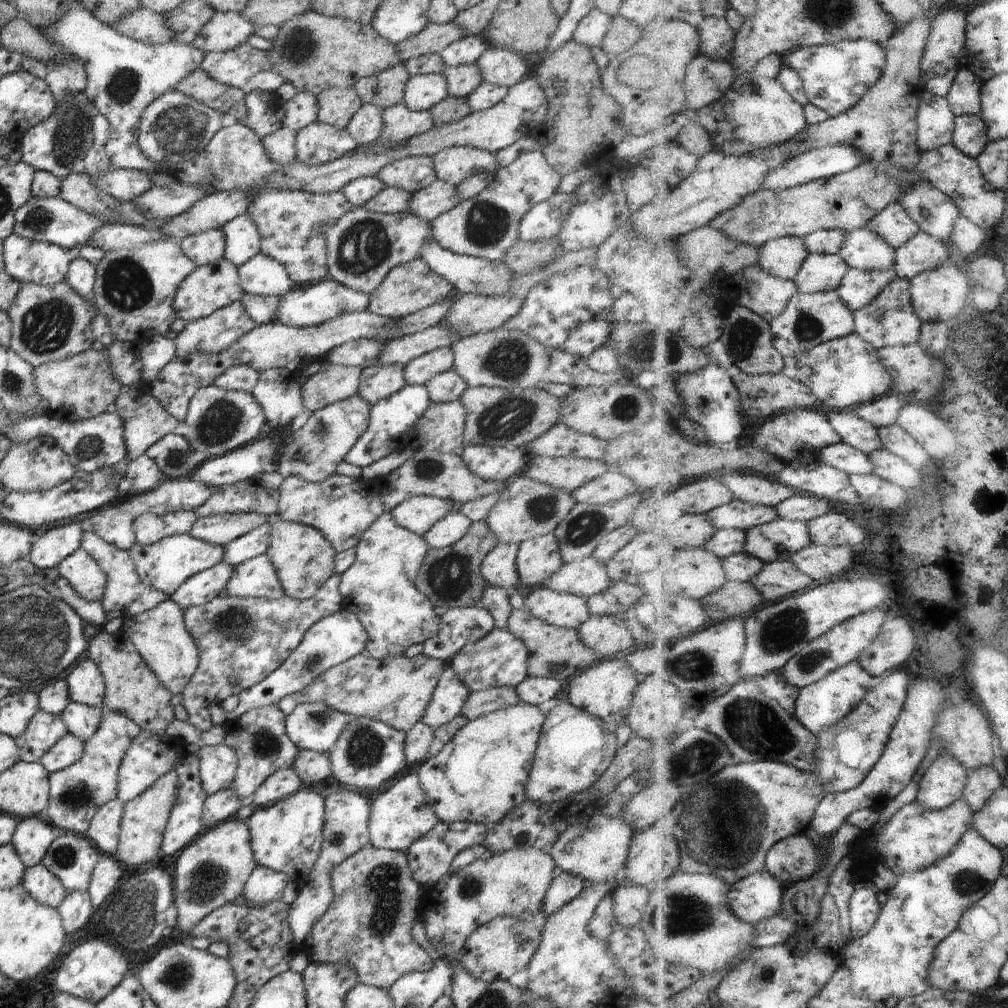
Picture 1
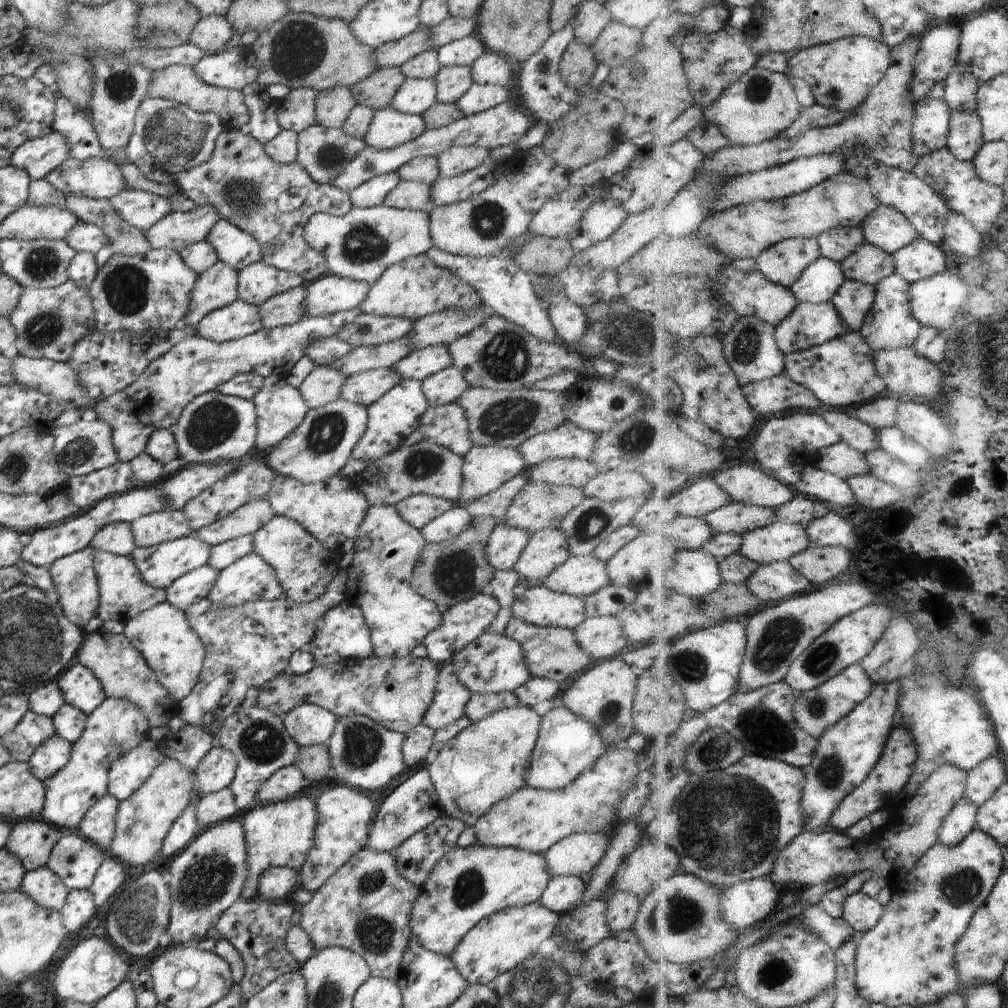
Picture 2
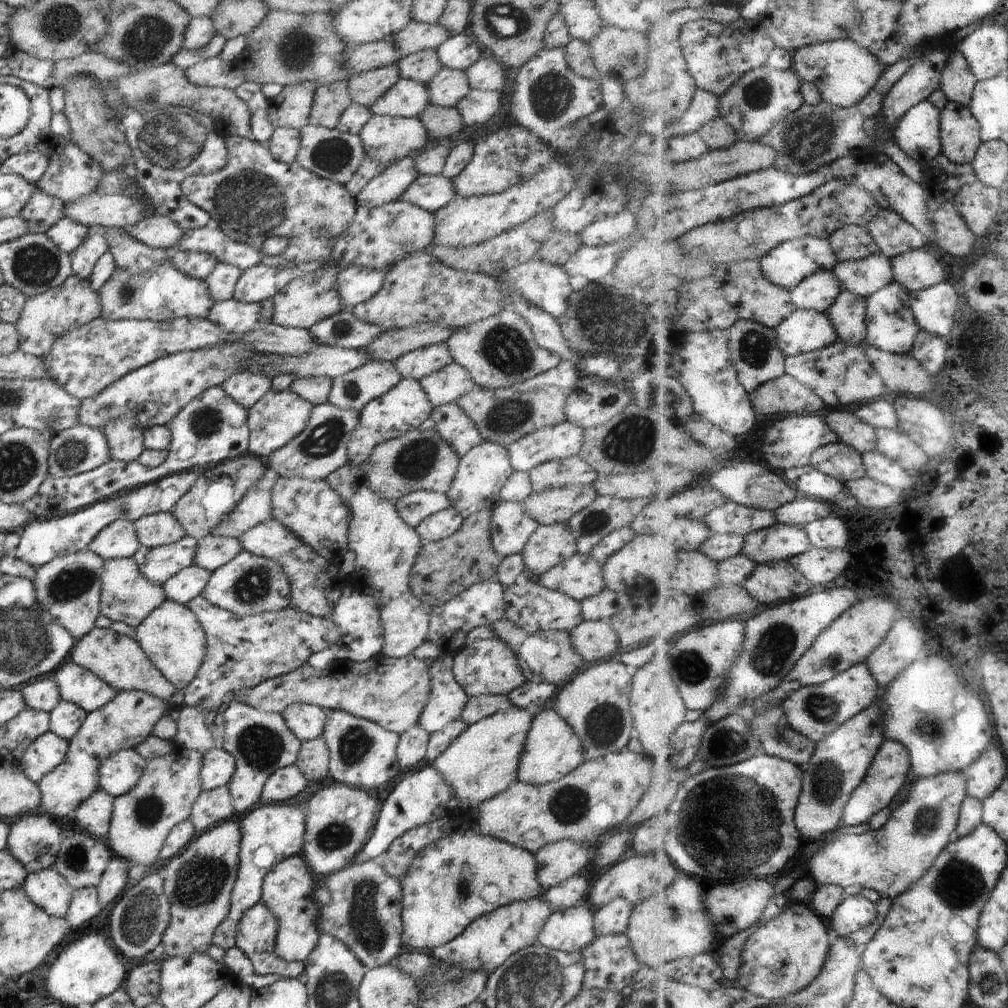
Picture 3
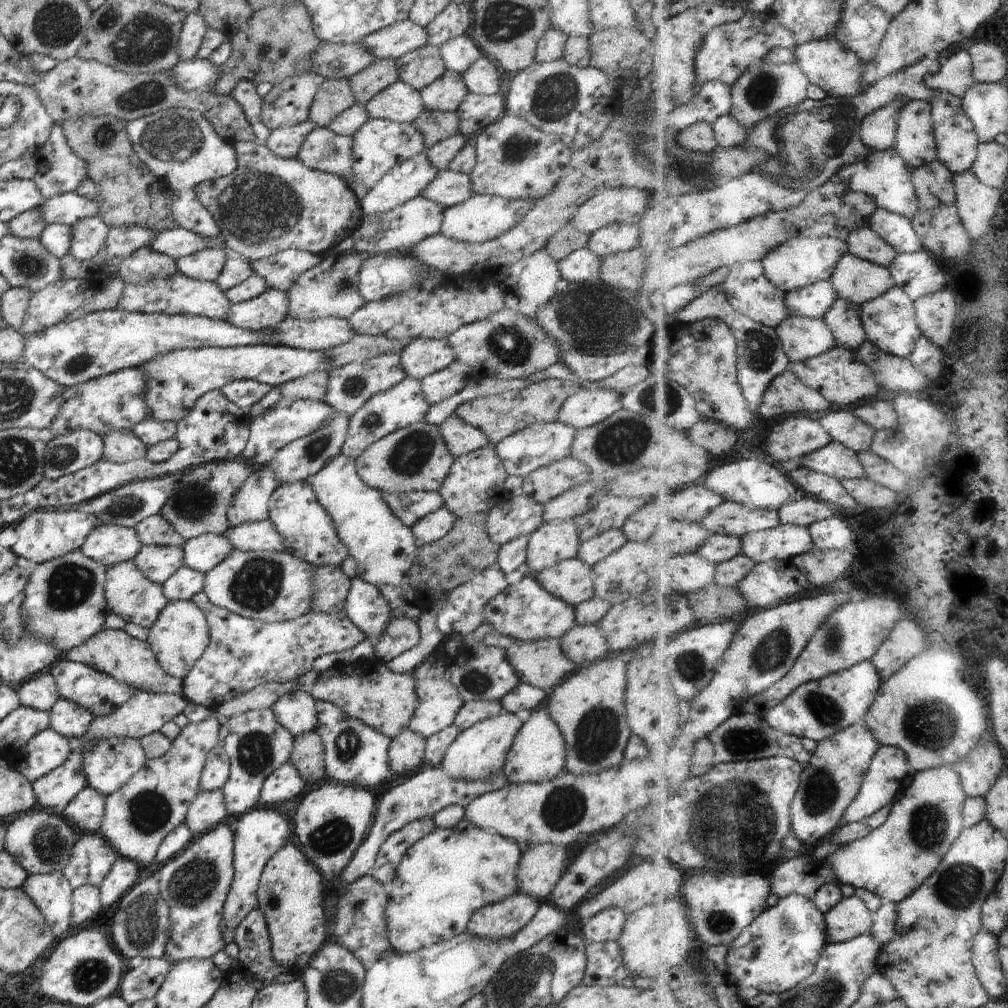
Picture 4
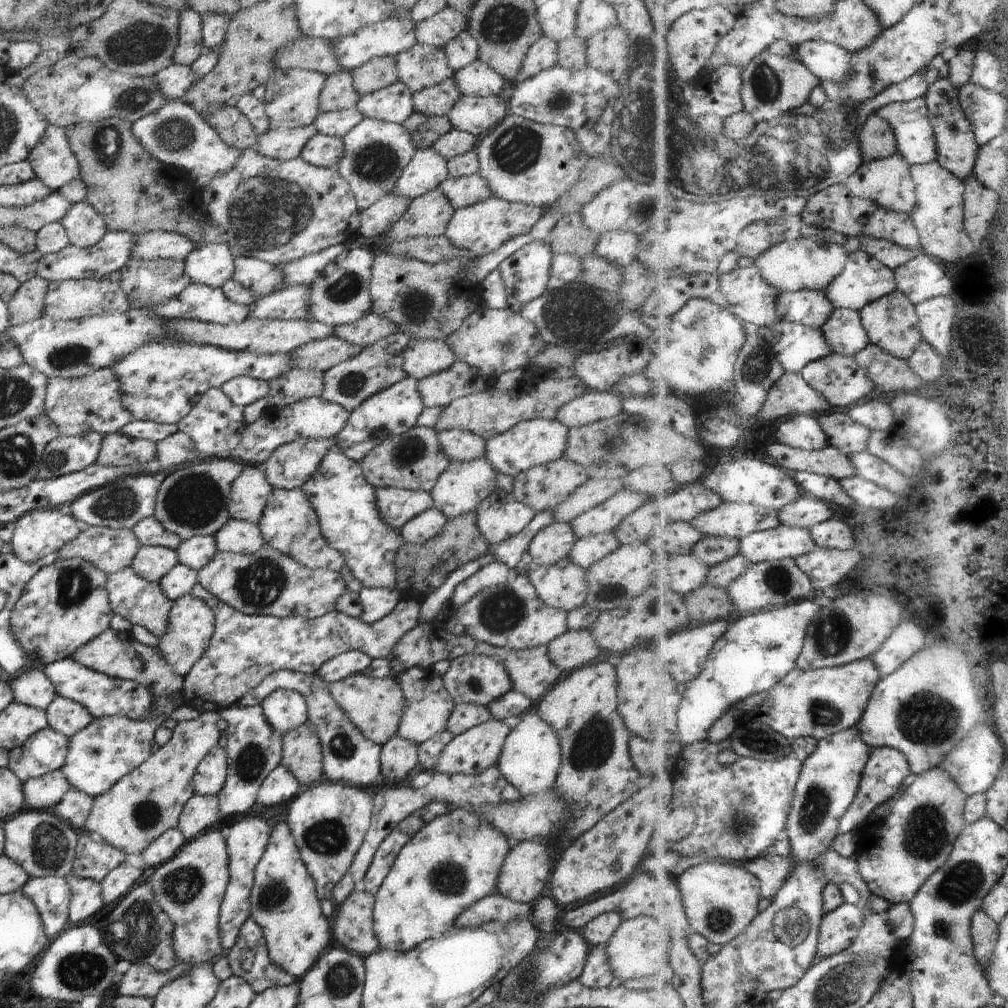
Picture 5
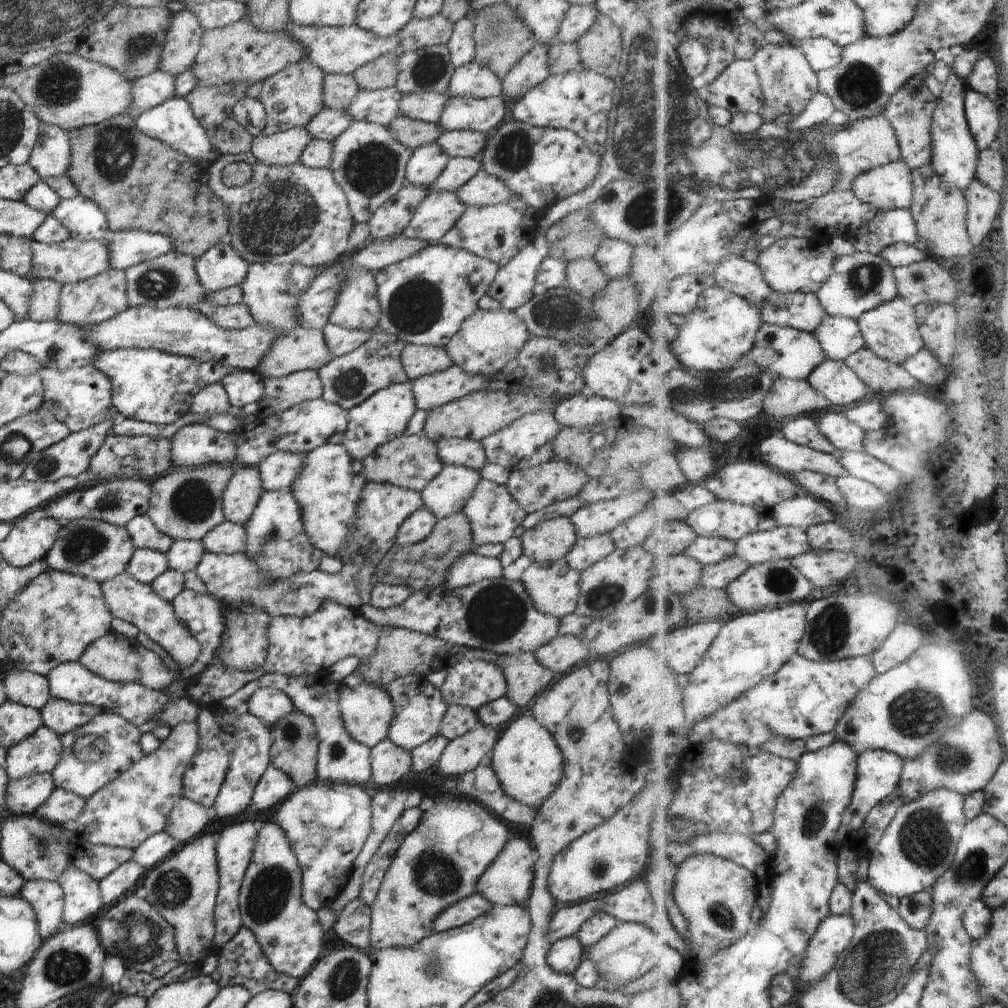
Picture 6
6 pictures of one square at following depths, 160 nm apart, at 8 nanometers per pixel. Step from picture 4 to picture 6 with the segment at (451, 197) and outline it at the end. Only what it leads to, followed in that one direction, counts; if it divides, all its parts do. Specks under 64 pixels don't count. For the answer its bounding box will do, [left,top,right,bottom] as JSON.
[456,169,513,207]

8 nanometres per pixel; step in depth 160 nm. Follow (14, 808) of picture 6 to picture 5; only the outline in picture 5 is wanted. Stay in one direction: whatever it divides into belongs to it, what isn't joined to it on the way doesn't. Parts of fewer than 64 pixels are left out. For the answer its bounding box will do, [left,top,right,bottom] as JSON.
[22,769,73,811]

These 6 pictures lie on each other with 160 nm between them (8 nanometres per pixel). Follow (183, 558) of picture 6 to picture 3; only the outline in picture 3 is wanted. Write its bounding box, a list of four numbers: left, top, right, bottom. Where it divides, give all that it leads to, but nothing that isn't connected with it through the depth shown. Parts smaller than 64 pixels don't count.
[194,535,243,572]

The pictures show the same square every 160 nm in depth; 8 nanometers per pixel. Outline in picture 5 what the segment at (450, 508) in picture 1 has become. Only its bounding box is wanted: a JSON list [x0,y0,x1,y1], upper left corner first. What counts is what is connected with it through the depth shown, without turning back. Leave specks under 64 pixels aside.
[375,488,434,529]

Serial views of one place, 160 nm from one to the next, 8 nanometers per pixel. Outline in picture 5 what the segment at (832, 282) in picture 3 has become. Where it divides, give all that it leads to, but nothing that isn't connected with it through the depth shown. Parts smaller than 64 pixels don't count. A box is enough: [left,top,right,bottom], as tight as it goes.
[780,289,835,328]

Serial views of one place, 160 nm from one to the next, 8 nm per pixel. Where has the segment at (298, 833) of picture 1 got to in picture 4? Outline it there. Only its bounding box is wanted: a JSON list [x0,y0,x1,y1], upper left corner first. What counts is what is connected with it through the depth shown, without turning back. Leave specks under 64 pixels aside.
[222,806,292,945]

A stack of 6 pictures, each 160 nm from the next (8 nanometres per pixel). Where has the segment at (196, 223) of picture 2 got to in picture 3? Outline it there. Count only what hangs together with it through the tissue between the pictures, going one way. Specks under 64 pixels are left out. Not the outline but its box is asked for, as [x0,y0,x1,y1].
[123,214,184,250]

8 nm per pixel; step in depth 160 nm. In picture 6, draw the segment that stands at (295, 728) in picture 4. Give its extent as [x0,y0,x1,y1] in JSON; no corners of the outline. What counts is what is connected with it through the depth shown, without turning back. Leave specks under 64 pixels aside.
[245,687,294,727]

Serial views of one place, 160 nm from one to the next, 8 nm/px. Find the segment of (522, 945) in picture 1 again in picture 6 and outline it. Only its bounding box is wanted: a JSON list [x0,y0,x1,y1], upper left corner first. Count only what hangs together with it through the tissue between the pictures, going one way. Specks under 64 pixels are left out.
[432,893,493,933]

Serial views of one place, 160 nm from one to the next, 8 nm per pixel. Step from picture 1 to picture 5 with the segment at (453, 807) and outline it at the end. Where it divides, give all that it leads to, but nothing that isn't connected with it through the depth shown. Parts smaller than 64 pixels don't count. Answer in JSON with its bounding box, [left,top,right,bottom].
[434,719,512,776]

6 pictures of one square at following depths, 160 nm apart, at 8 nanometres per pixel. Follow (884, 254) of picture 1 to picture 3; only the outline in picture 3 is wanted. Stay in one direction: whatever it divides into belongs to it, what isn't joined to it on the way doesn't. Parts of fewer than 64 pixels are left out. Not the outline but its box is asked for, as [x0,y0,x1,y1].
[836,254,896,296]

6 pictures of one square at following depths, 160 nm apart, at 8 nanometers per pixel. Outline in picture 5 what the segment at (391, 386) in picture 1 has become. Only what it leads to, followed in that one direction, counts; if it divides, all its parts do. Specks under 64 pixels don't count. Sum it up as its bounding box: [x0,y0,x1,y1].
[321,333,410,414]

